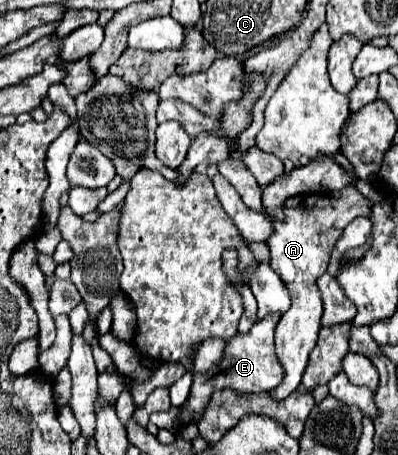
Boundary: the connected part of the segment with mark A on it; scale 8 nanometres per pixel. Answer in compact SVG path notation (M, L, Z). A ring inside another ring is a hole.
M345 187L333 193L297 195L285 201L283 211L285 211L283 221L273 219L269 215L273 223L273 233L265 241L265 245L271 251L269 265L275 269L275 273L281 277L281 281L291 293L291 307L287 313L283 313L275 329L275 351L277 351L279 363L285 369L283 381L273 391L269 391L269 395L275 401L285 399L301 385L301 377L305 373L309 353L317 343L317 335L321 329L321 315L323 315L323 301L315 281L327 271L331 249L335 241L341 237L343 229L355 217L371 217L371 201L365 199L355 187Z

